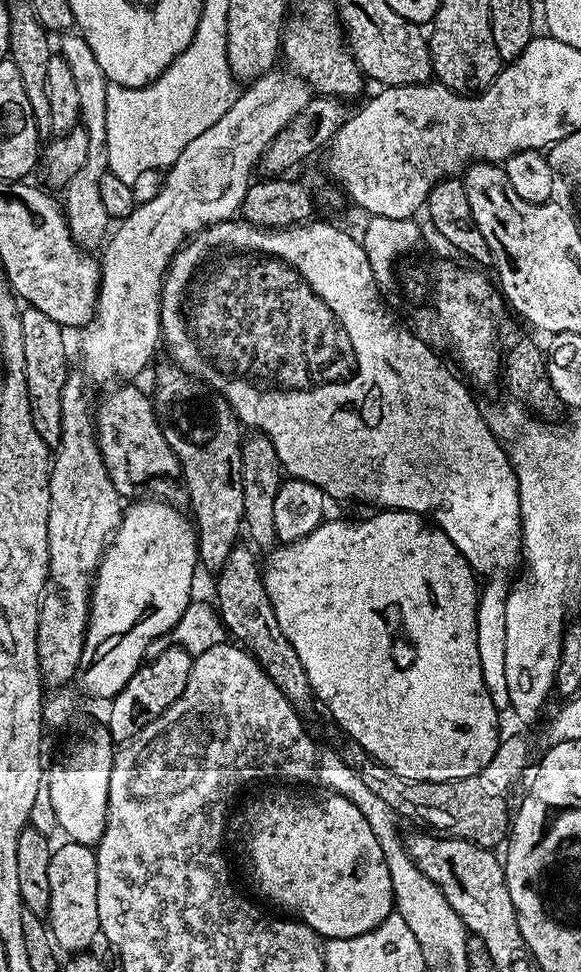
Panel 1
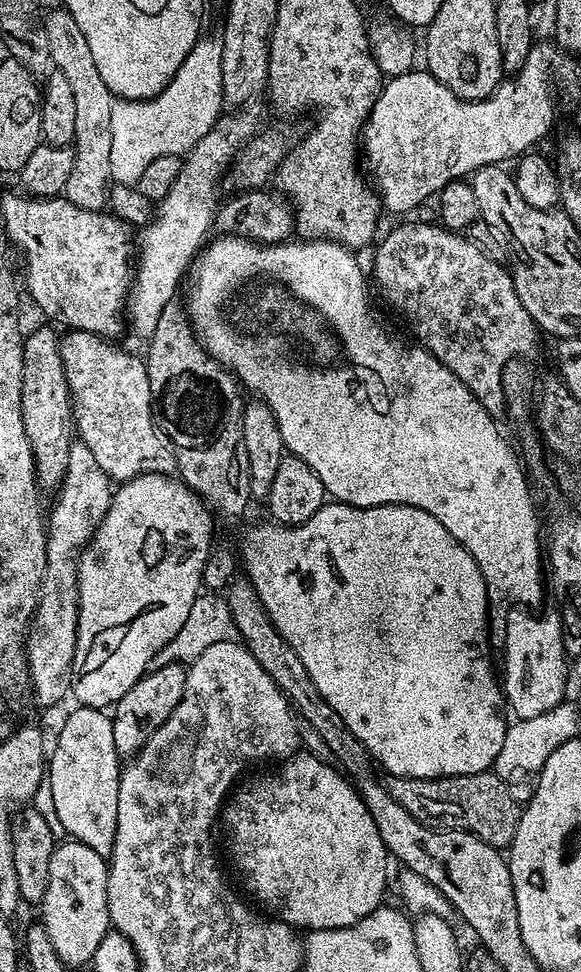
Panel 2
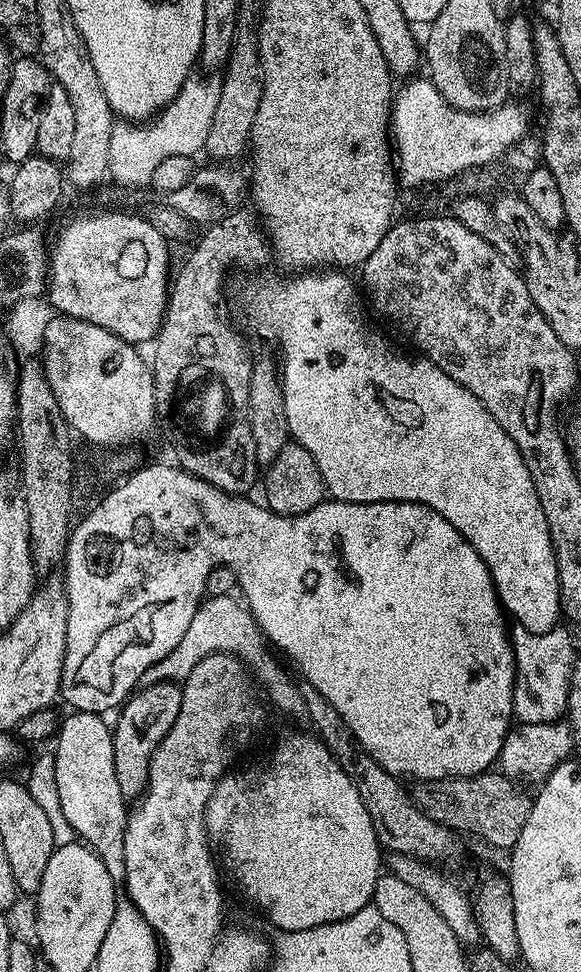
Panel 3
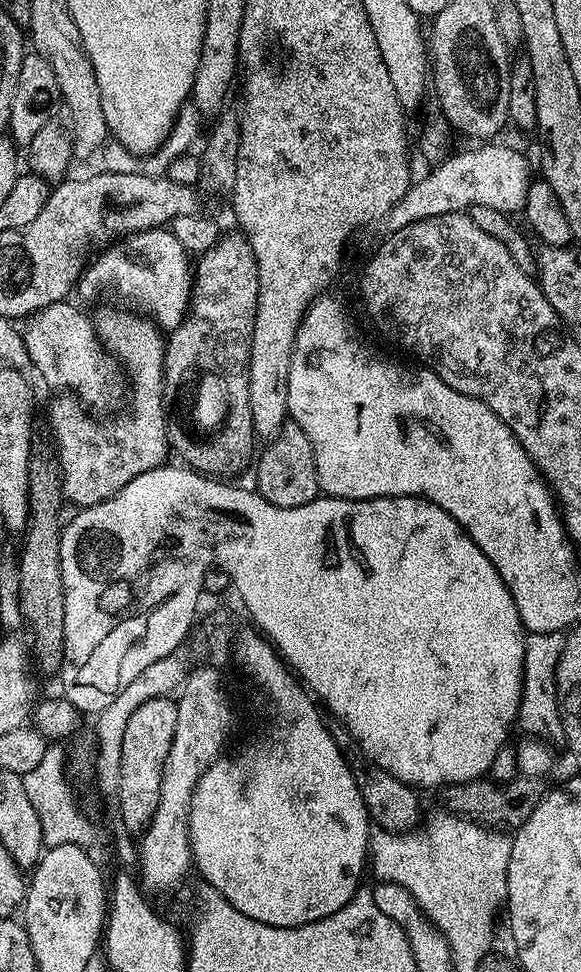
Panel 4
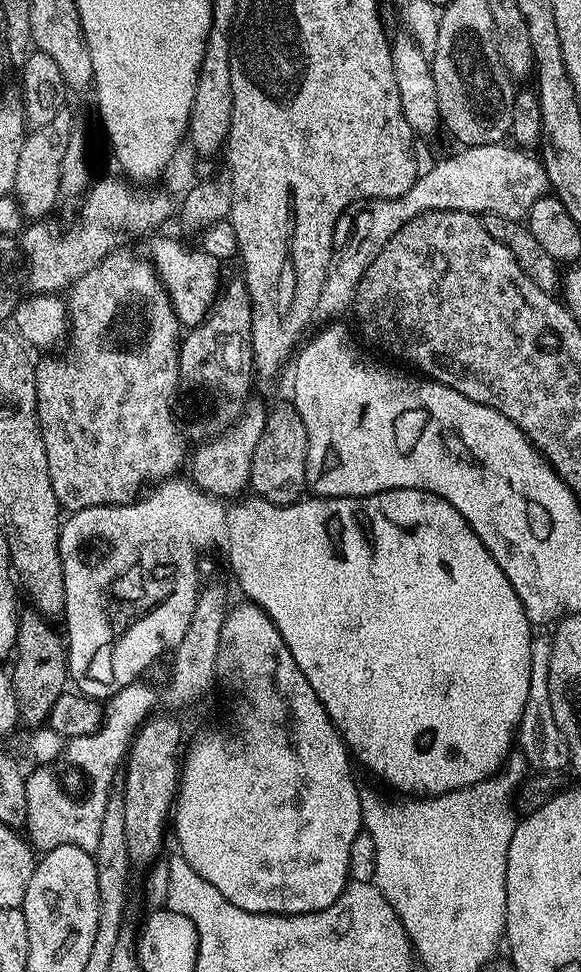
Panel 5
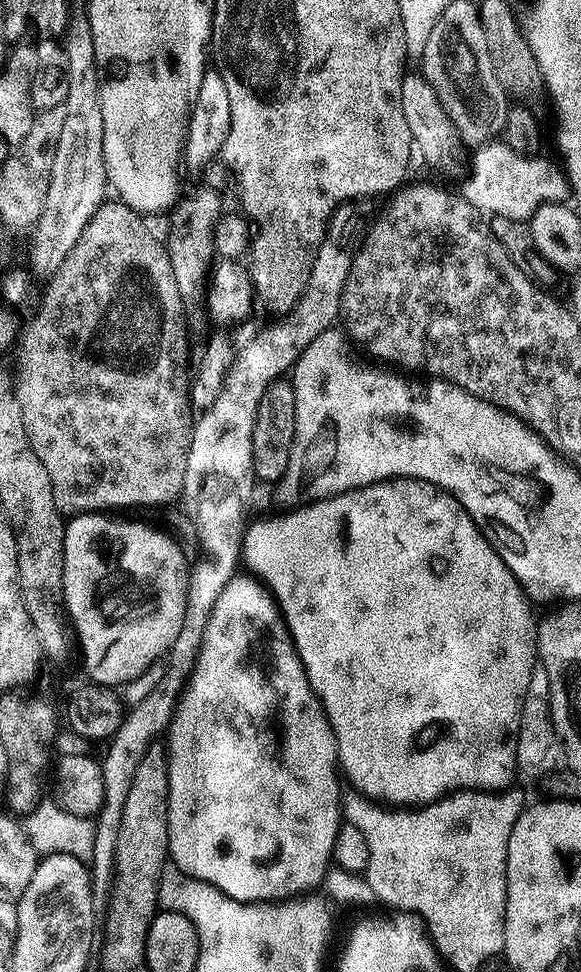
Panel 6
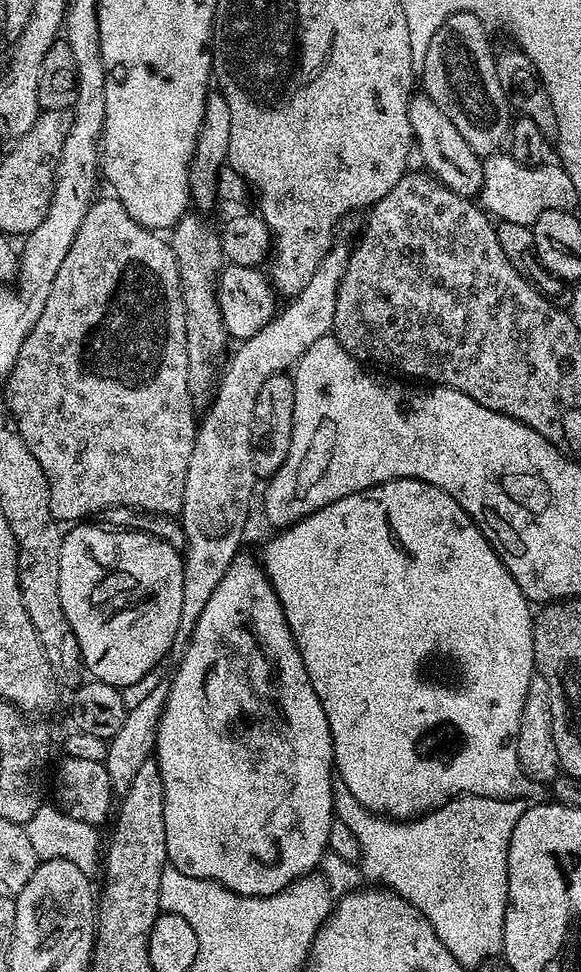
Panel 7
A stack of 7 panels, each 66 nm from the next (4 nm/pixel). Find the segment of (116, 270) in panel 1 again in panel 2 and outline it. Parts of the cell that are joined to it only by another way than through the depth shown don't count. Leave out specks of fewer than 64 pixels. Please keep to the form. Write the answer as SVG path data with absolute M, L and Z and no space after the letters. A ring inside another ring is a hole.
M236 110L228 115L217 120L206 138L202 138L186 153L174 186L170 187L164 200L159 201L153 220L139 233L138 267L134 272L134 283L126 297L130 332L132 328L136 336L151 338L162 310L173 303L176 283L183 278L187 268L189 271L190 265L205 247L209 239L208 231L213 231L218 201L221 199L220 179L229 175L238 149L257 135L256 120L248 110Z

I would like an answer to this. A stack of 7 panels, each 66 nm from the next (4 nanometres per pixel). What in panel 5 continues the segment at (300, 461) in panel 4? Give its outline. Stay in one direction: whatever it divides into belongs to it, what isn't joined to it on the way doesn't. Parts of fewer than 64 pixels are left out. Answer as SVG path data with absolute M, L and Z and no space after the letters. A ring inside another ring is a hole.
M285 402L285 404L276 404L273 408L267 409L264 417L264 429L258 438L258 444L254 446L252 455L252 469L248 475L250 488L259 499L268 500L272 504L294 504L301 499L305 491L304 466L308 463L308 435L302 426L302 418L296 412L295 404Z

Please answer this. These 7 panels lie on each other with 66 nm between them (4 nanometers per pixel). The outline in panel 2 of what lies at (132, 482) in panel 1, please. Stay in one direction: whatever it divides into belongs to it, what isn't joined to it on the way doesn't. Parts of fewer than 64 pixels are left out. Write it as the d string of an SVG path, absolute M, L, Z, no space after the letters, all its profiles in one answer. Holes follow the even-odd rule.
M69 331L61 337L60 353L71 393L77 437L89 447L98 466L115 483L132 480L142 472L173 473L178 450L172 440L156 426L147 365L141 357L138 359L114 344L116 343L88 331Z

